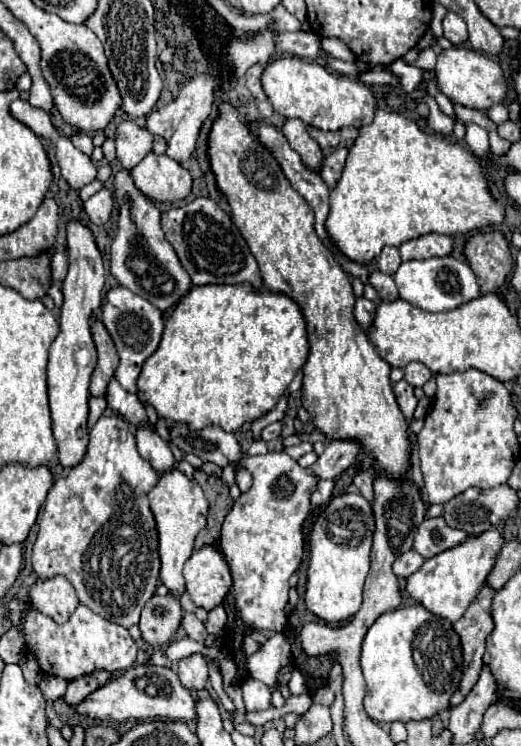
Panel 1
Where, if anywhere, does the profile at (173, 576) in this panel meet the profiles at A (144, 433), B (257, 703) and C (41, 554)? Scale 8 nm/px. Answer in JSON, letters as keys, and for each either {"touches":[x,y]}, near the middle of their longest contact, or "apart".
{"A":{"touches":[167,469]},"B":"apart","C":{"touches":[156,527]}}

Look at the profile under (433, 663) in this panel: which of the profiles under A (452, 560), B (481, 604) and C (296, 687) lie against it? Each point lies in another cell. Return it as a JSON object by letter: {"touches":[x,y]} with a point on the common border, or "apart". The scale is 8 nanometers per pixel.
{"A":{"touches":[434,613]},"B":{"touches":[461,662]},"C":"apart"}

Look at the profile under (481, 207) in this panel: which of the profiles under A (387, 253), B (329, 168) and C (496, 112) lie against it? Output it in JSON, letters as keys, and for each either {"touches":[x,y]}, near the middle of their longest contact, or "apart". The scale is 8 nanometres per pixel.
{"A":{"touches":[384,246]},"B":{"touches":[342,170]},"C":"apart"}

